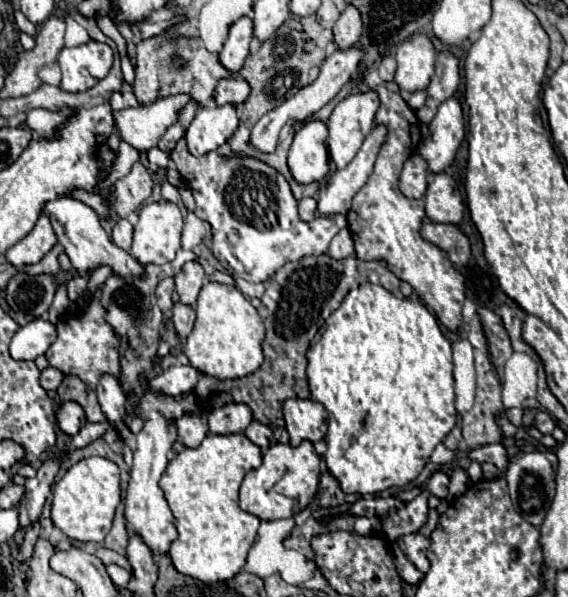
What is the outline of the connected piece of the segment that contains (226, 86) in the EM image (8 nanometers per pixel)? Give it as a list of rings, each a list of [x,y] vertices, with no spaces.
[[[221,78],[217,88],[215,88],[215,102],[219,106],[223,104],[241,104],[245,102],[249,96],[249,84],[245,80],[231,80],[229,78]]]

